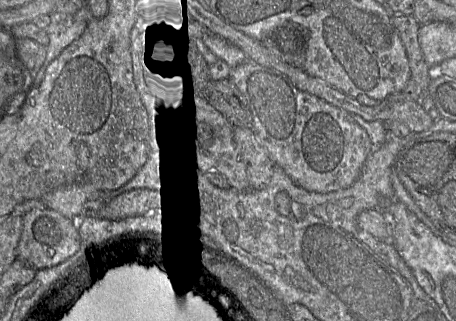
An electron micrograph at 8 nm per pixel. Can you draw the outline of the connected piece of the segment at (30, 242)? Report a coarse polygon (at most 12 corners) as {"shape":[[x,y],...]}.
{"shape":[[23,215],[17,256],[35,270],[78,251],[77,220]]}

